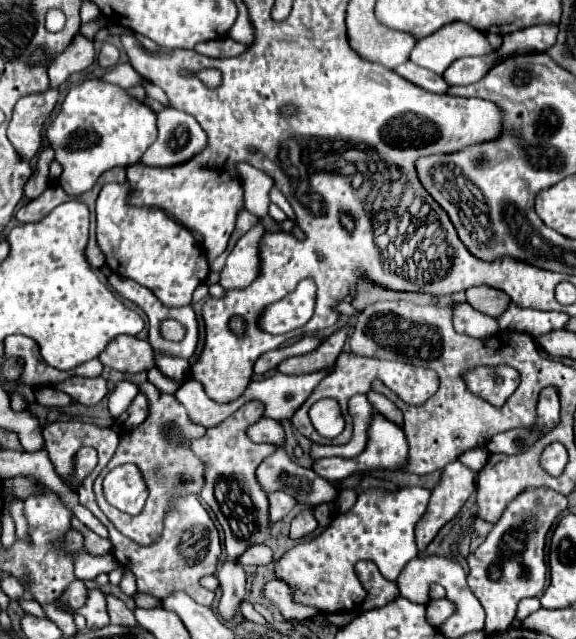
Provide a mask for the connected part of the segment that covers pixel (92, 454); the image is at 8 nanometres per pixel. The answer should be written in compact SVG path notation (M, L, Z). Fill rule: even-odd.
M82 447L74 457L75 470L72 478L66 481L66 485L76 492L76 488L81 484L82 480L96 466L96 450L92 447Z

